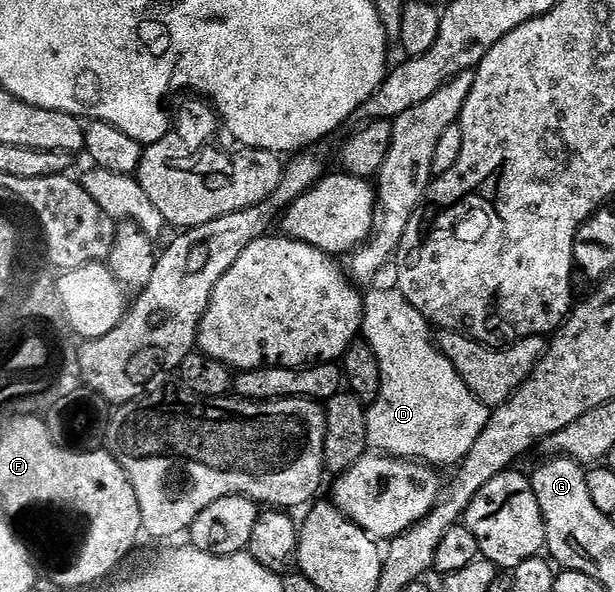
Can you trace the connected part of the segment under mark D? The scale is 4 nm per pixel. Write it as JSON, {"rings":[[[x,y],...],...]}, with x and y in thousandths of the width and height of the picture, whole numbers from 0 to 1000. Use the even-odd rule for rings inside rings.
{"rings":[[[646,488],[608,492],[593,500],[589,514],[589,566],[605,583],[621,625],[621,655],[613,674],[600,682],[595,696],[595,747],[610,764],[637,769],[642,775],[685,779],[707,791],[737,791],[764,767],[774,738],[797,709],[790,682],[764,662],[741,630],[735,610],[715,591],[711,578],[699,573],[701,547],[654,500]]]}

